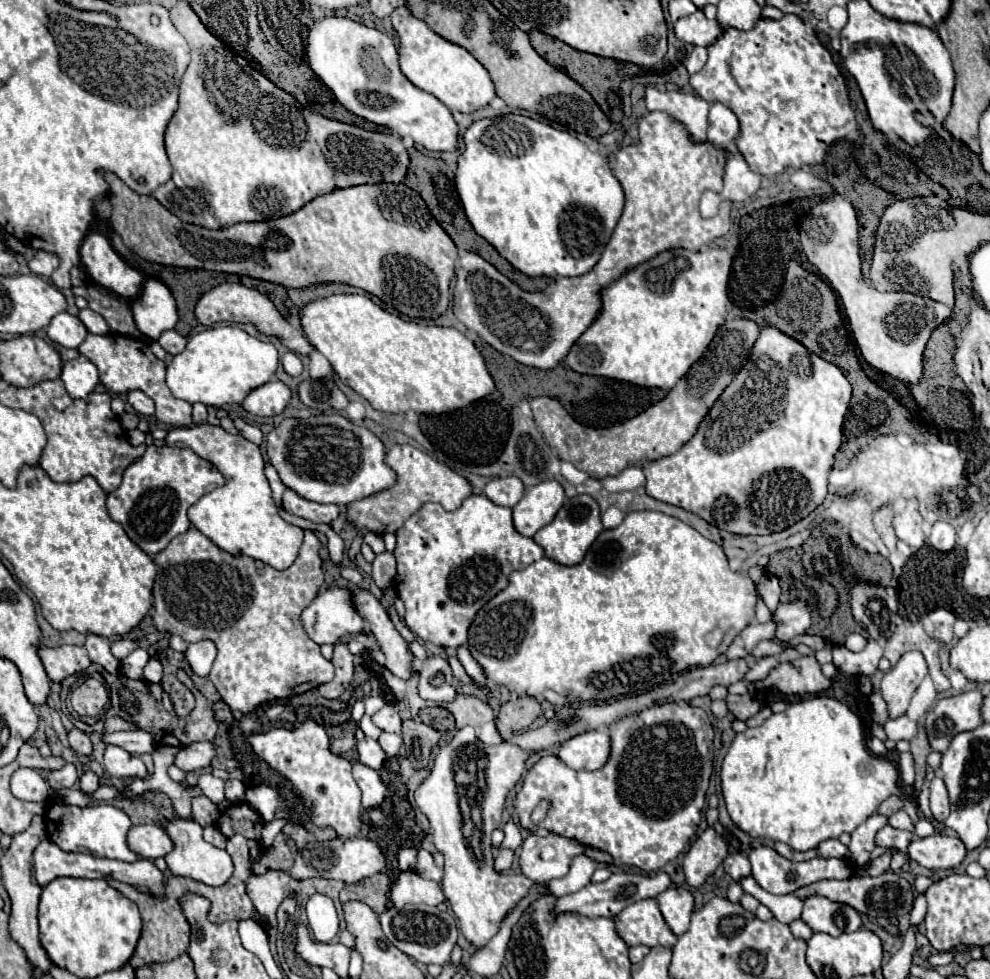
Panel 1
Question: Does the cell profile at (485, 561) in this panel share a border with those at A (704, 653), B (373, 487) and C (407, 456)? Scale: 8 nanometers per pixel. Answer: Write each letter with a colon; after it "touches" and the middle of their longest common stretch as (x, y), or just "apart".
A: touches (500, 592)
B: apart
C: touches (435, 502)

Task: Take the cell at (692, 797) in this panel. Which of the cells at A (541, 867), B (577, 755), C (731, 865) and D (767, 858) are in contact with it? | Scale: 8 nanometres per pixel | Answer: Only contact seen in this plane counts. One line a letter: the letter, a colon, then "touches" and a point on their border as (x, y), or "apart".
A: touches (569, 837)
B: touches (587, 770)
C: apart
D: apart

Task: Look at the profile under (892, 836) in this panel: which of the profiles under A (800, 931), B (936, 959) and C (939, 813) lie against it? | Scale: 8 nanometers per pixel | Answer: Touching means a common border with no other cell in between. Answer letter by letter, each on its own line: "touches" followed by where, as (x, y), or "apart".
A: apart
B: apart
C: apart

